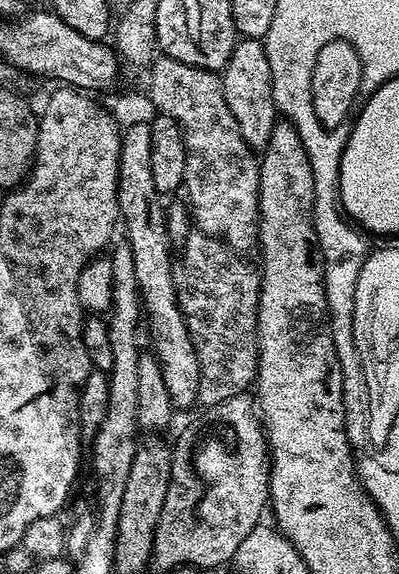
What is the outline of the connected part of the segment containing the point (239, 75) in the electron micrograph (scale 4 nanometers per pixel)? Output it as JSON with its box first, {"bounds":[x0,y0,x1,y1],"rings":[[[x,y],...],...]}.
{"bounds":[221,39,277,150],"rings":[[[236,39],[235,49],[233,54],[229,54],[229,62],[223,68],[221,79],[225,102],[229,102],[229,110],[233,110],[241,138],[250,148],[262,150],[269,142],[273,126],[277,123],[269,58],[263,49],[262,40]]]}

